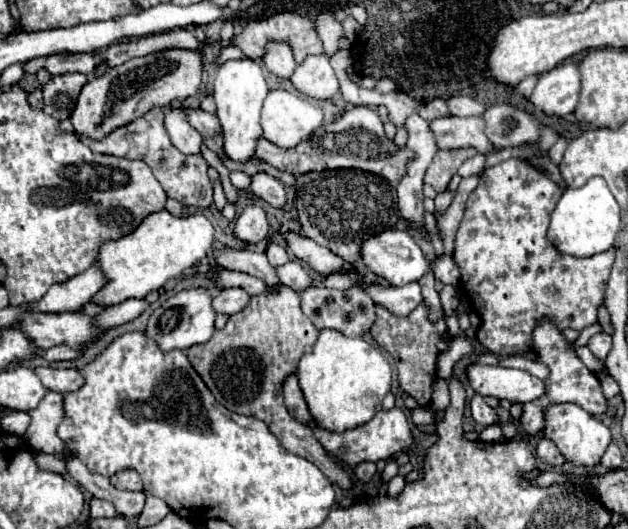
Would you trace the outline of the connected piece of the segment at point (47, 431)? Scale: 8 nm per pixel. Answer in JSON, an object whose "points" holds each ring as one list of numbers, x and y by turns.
{"points":[[48,392,38,408,30,410,30,416,32,422,24,434,30,446,44,454,66,454,64,458,72,458,66,442,62,442,56,434,60,422,64,420,64,396,58,392]]}

